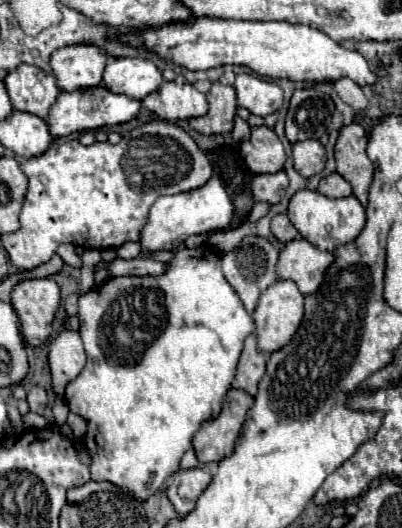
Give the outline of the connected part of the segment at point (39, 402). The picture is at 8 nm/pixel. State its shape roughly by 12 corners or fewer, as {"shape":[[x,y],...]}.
{"shape":[[32,386],[26,400],[30,412],[44,414],[48,394]]}

